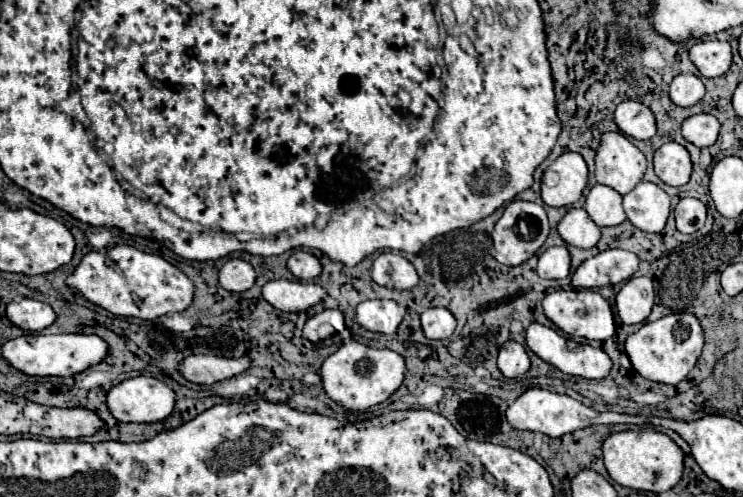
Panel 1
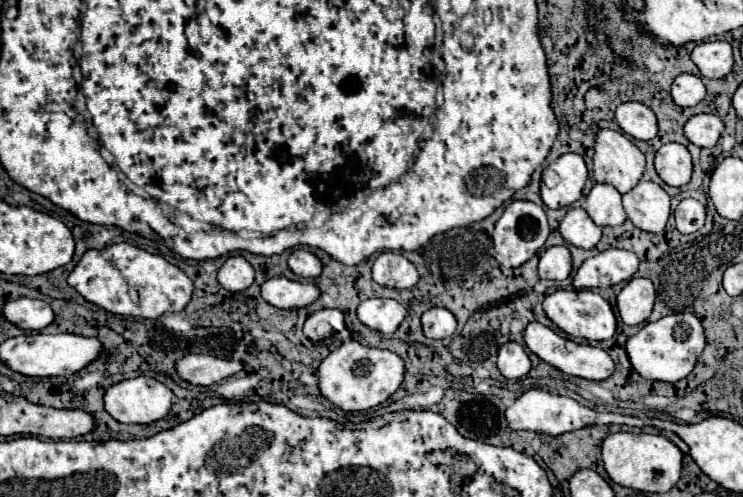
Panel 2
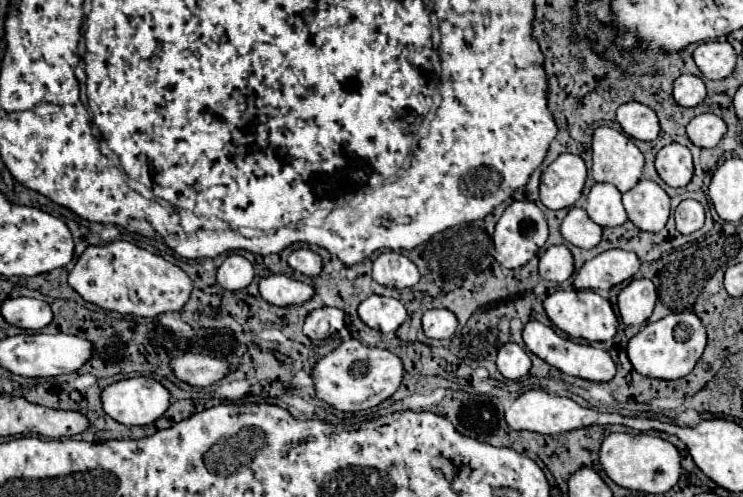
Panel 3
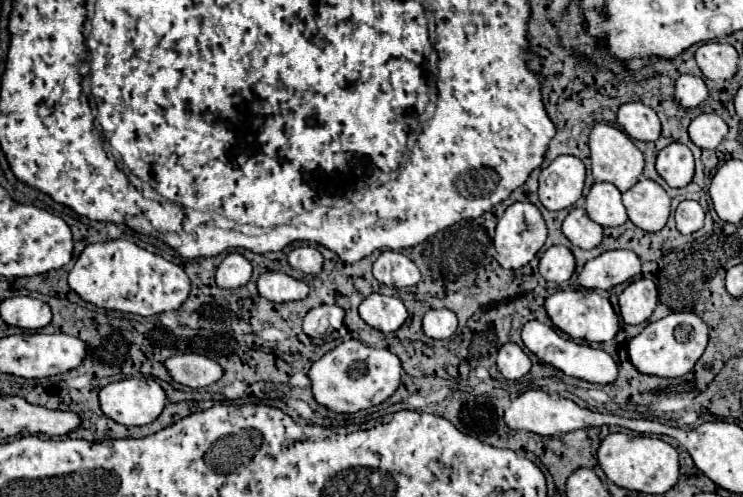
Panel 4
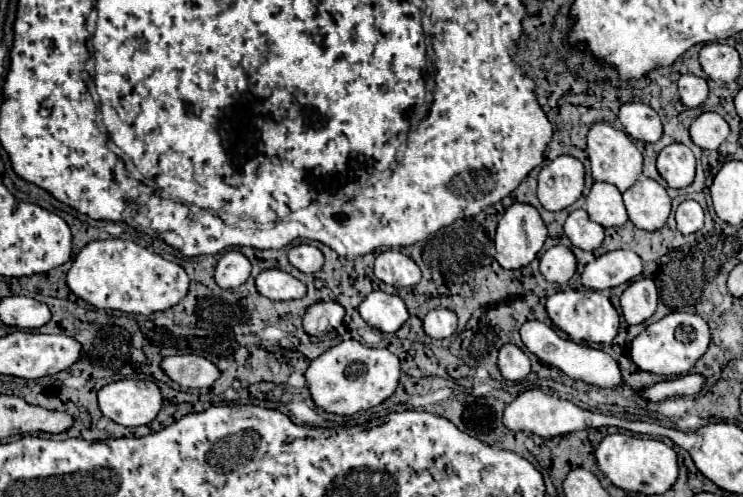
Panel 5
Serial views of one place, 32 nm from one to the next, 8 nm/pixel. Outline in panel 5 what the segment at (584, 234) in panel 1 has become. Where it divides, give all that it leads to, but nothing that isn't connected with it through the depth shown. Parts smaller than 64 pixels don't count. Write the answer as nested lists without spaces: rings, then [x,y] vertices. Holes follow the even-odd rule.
[[[574,210],[570,212],[566,224],[564,224],[564,234],[572,242],[572,246],[582,248],[582,250],[596,250],[604,242],[604,228],[596,222],[592,222],[586,214],[586,210]]]

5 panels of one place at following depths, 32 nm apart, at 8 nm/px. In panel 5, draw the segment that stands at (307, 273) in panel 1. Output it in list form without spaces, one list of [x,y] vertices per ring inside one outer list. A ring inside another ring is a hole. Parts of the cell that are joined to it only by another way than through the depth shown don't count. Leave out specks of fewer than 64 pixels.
[[[298,244],[298,246],[292,246],[288,250],[288,260],[294,268],[298,268],[300,272],[318,272],[324,264],[324,256],[322,252],[316,248],[316,246],[310,246],[310,244]]]

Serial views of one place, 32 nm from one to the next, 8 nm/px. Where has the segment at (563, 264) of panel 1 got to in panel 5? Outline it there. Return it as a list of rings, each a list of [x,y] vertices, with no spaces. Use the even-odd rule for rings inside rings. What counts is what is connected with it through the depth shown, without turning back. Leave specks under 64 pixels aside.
[[[554,246],[540,258],[540,272],[548,282],[564,284],[576,272],[576,256],[566,246]]]

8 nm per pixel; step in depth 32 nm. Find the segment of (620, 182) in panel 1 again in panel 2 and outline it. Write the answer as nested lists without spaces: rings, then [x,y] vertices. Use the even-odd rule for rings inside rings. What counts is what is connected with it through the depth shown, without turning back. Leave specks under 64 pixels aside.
[[[598,130],[594,144],[594,180],[612,184],[620,194],[632,190],[644,172],[644,154],[616,130]]]

